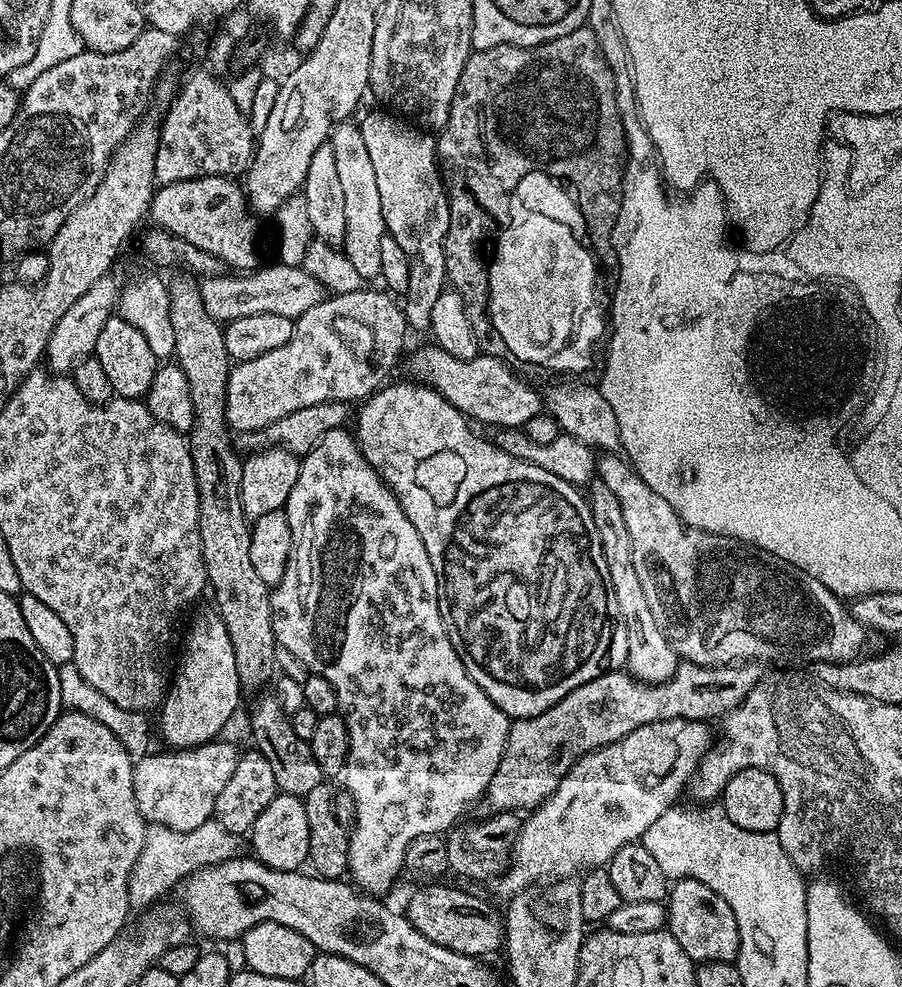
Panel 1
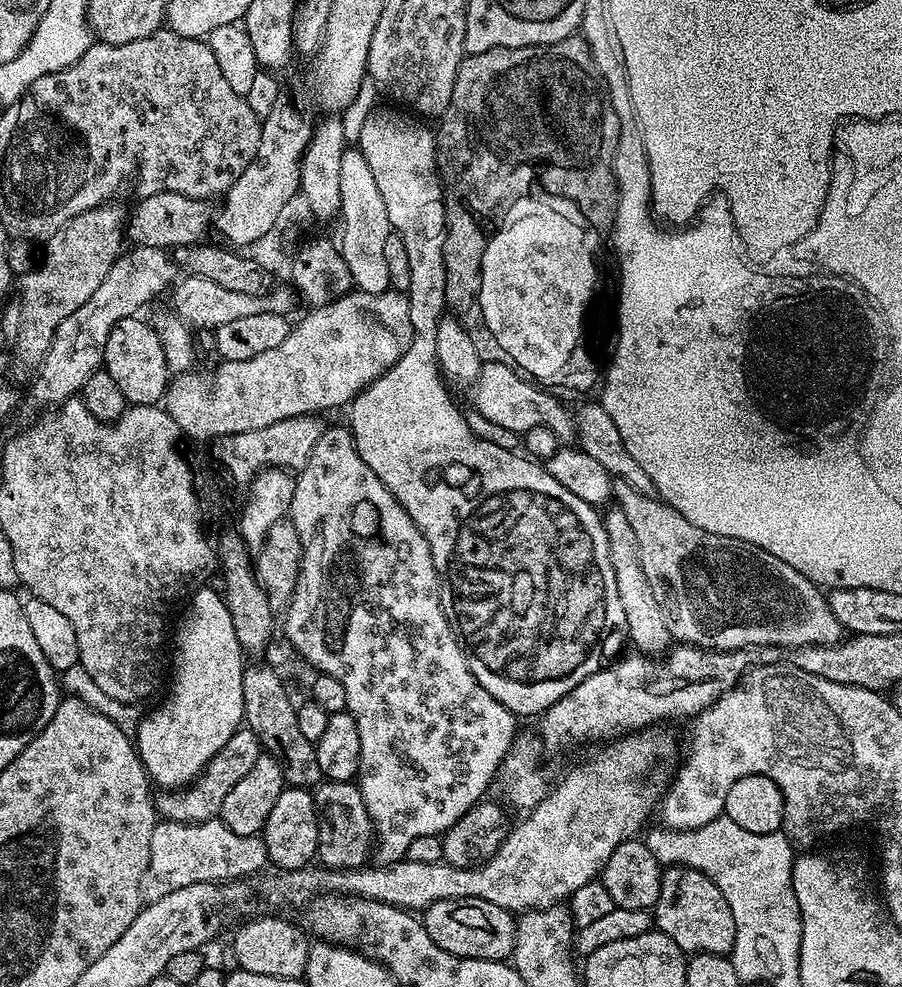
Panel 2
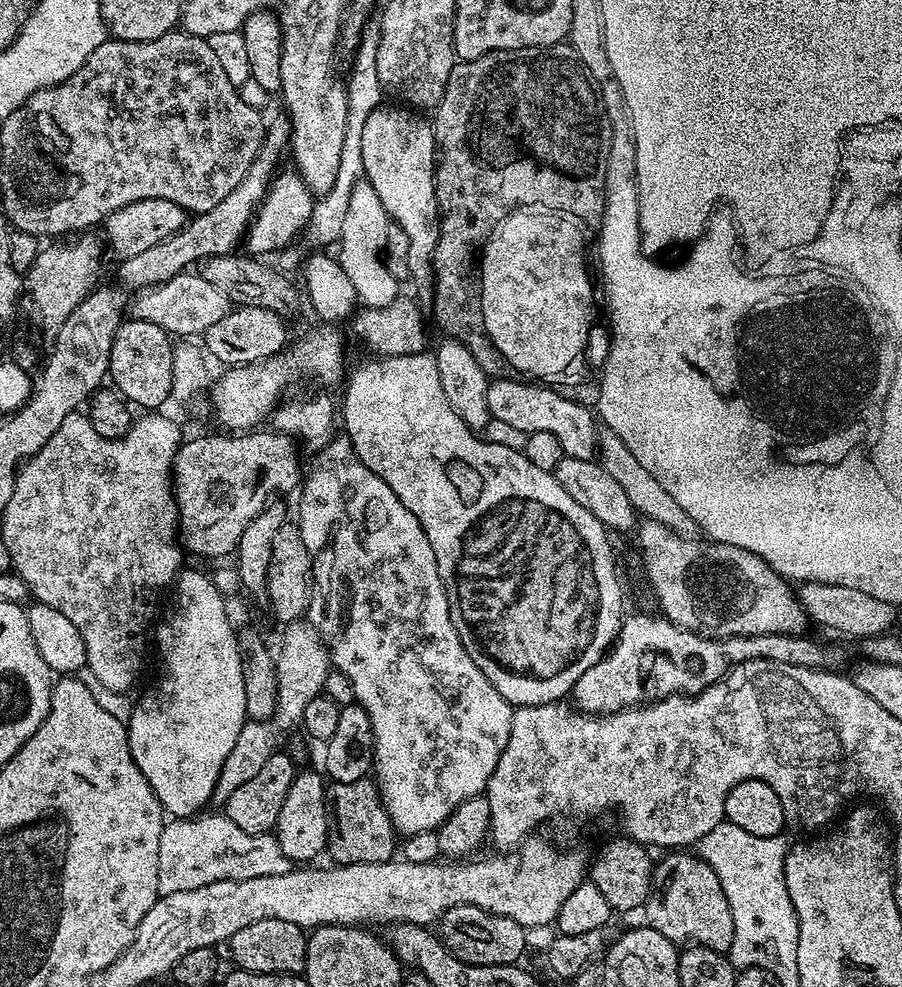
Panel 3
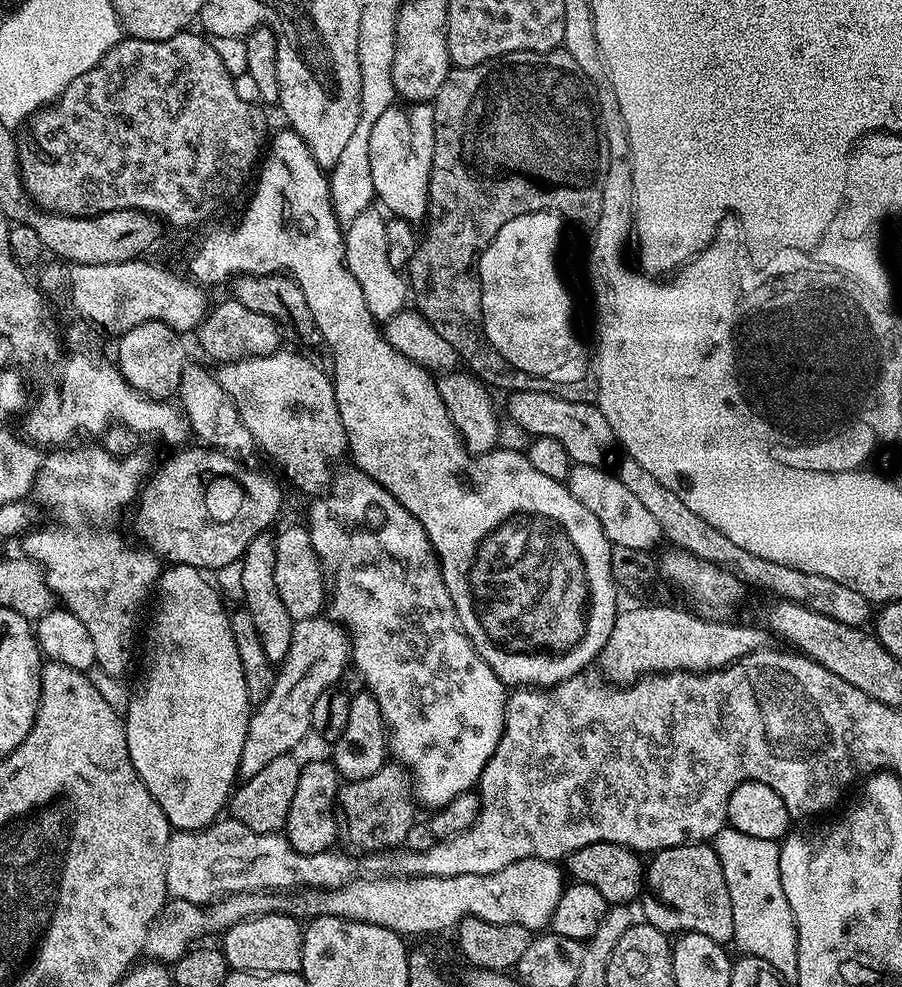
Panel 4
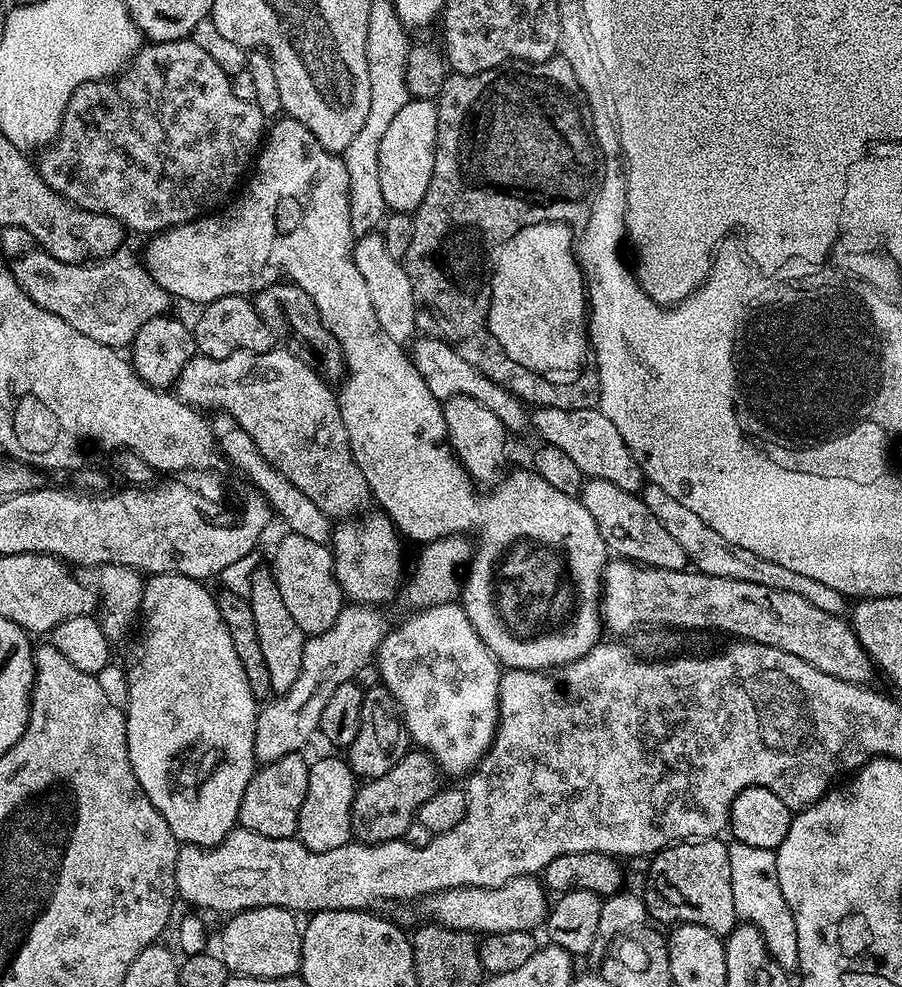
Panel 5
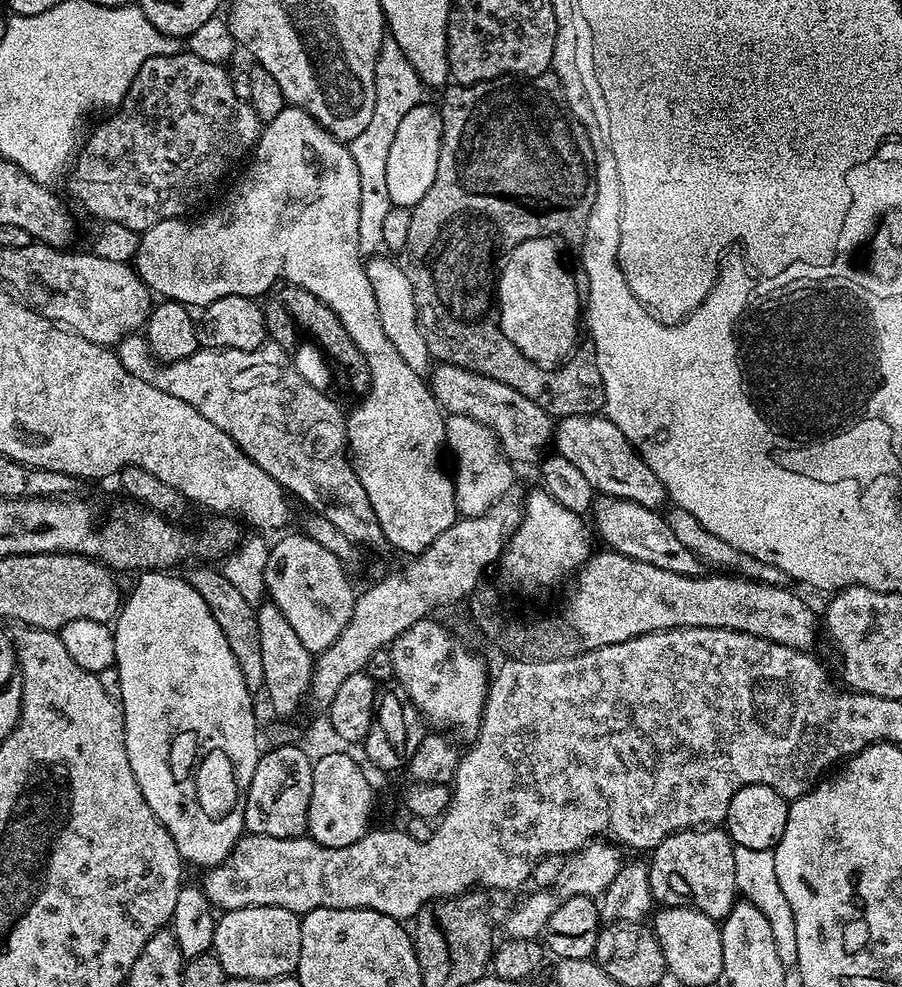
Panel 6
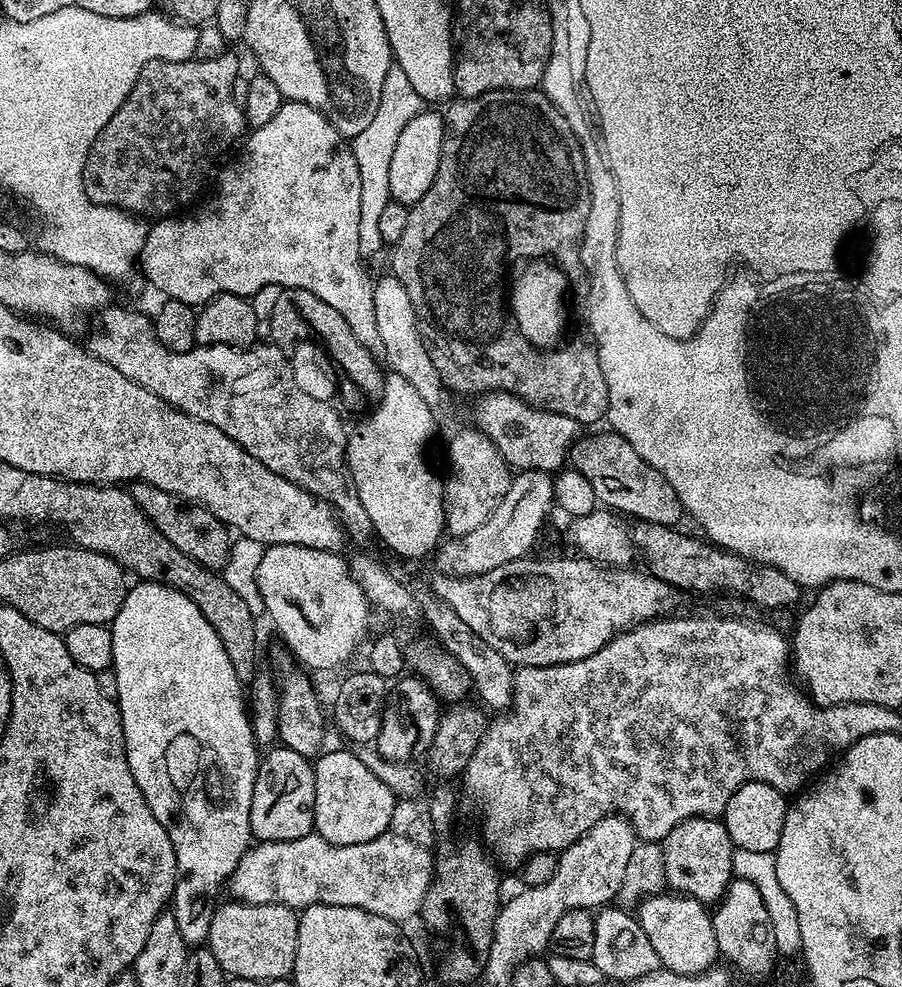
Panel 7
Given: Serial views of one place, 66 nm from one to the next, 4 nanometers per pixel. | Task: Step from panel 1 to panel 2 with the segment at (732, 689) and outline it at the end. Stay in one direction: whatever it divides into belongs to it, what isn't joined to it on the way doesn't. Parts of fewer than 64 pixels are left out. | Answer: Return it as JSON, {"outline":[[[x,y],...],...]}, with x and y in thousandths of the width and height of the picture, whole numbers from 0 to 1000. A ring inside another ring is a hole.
{"outline":[[[754,652],[753,655],[742,656],[735,667],[723,668],[714,663],[705,664],[710,665],[696,665],[693,669],[685,670],[684,673],[675,672],[664,681],[654,683],[654,687],[641,691],[641,695],[636,695],[636,699],[632,699],[619,711],[611,713],[608,720],[602,722],[596,729],[600,748],[610,757],[616,758],[620,754],[643,754],[647,749],[670,750],[673,746],[694,742],[698,738],[712,740],[717,736],[726,735],[723,734],[726,729],[741,729],[744,725],[771,727],[774,722],[783,719],[796,707],[800,707],[800,703],[805,703],[814,697],[820,688],[827,684],[830,677],[863,673],[867,669],[866,658],[856,652],[854,655],[840,655],[839,657],[819,657],[808,661],[789,661],[785,657],[772,657],[767,652]]]}

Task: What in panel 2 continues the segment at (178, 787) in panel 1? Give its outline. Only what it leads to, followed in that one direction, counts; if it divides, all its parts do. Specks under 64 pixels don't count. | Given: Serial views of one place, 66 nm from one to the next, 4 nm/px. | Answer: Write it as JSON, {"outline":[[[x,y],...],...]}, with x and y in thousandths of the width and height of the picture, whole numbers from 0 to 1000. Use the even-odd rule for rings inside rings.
{"outline":[[[268,736],[255,748],[255,752],[251,752],[251,756],[246,756],[242,765],[232,771],[231,775],[226,777],[226,781],[212,794],[203,800],[178,801],[172,807],[174,824],[181,830],[196,831],[203,835],[223,835],[229,831],[241,830],[246,821],[246,812],[249,811],[251,804],[255,804],[255,799],[276,780],[280,779],[282,772],[286,772],[288,765],[290,765],[288,749],[274,736]]]}

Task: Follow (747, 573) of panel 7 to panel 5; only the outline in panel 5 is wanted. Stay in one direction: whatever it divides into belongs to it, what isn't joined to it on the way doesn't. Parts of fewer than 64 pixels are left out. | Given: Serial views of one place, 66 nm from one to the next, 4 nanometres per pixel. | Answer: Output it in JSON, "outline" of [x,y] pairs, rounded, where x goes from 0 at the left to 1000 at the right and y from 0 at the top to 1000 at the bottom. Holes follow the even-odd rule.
{"outline":[[[652,484],[649,485],[641,505],[645,513],[650,513],[654,525],[659,525],[663,541],[667,541],[670,551],[680,564],[734,578],[757,580],[764,574],[756,553],[747,549],[741,538],[734,537],[734,529],[729,529],[729,525],[721,521],[721,517],[706,499],[690,496],[690,492],[681,492],[681,488]]]}

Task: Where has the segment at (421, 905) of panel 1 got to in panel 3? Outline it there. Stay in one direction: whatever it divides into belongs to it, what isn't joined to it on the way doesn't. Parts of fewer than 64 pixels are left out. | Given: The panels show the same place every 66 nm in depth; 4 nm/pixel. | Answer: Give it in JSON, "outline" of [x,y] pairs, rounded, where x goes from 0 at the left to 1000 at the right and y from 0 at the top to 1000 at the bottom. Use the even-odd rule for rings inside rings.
{"outline":[[[513,916],[492,924],[486,933],[486,947],[510,974],[519,978],[572,977],[583,960],[584,941],[565,930],[534,923],[532,919]]]}

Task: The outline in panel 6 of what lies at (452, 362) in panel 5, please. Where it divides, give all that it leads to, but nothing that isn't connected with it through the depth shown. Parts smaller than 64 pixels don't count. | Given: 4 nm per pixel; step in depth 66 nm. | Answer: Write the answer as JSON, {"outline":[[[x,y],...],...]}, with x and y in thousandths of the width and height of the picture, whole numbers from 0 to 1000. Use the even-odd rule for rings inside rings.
{"outline":[[[488,367],[478,374],[477,392],[489,414],[500,420],[519,421],[544,435],[553,444],[559,461],[569,469],[595,469],[605,456],[605,450],[609,451],[613,445],[613,422],[595,408],[588,406],[588,403],[559,387],[551,387],[548,383],[519,376],[506,369]]]}

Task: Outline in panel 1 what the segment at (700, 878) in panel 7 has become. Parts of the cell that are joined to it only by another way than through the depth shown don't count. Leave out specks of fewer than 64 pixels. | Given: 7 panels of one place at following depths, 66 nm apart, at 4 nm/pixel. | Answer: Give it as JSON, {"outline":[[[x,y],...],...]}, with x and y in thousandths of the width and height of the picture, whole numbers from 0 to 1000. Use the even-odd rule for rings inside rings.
{"outline":[[[769,890],[751,892],[741,901],[738,909],[741,935],[738,942],[761,963],[761,967],[772,977],[783,975],[813,976],[820,965],[818,934],[814,931],[814,922],[805,915],[805,910],[792,906],[787,898]]]}

